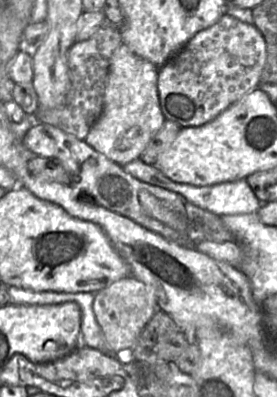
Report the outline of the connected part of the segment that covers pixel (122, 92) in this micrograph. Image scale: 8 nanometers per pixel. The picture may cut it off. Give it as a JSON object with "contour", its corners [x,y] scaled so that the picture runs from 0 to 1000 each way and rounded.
{"contour":[[[455,111],[430,113],[397,149],[365,290],[329,320],[307,358],[433,418],[502,398],[592,307],[567,196],[570,171],[556,161],[480,134]]]}

